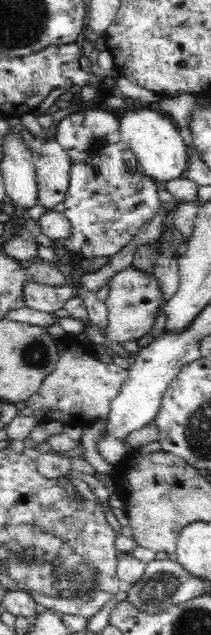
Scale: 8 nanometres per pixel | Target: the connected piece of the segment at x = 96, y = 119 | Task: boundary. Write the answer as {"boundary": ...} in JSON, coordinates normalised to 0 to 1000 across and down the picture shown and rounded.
{"boundary":[[[389,172],[336,178],[270,197],[256,213],[270,225],[318,239],[336,252],[332,290],[318,307],[294,317],[308,329],[294,334],[332,348],[332,369],[313,375],[242,380],[242,391],[261,386],[303,389],[403,408],[431,405],[545,403],[611,380],[626,380],[659,361],[754,335],[763,315],[744,291],[659,260],[630,236],[602,224],[569,222],[564,189],[517,175],[488,172]]]}

